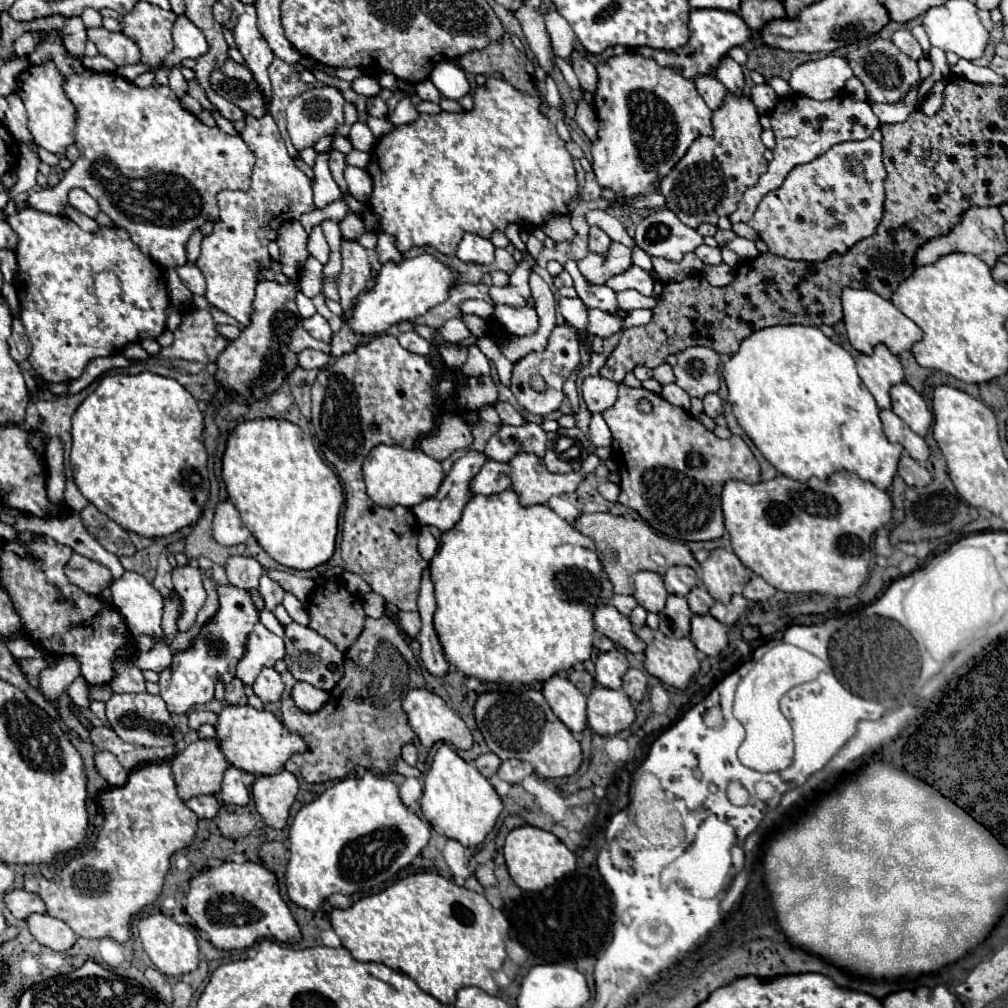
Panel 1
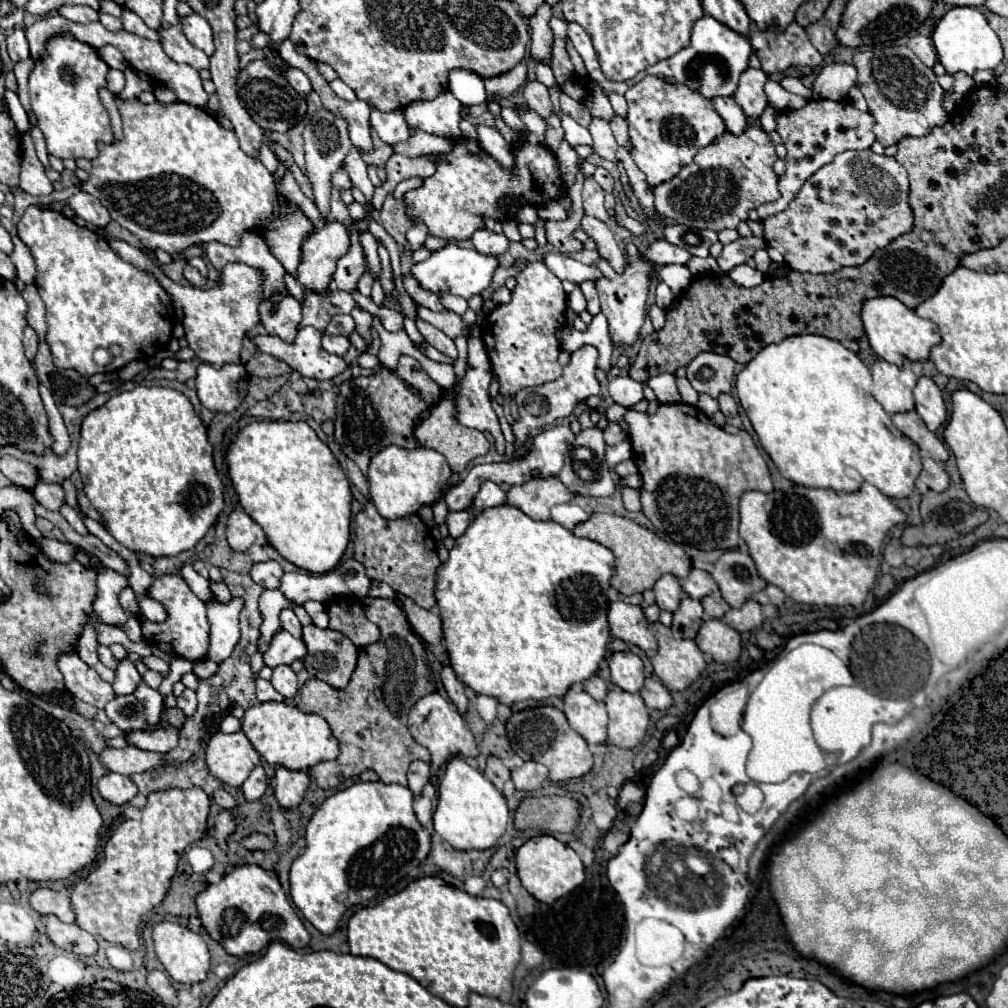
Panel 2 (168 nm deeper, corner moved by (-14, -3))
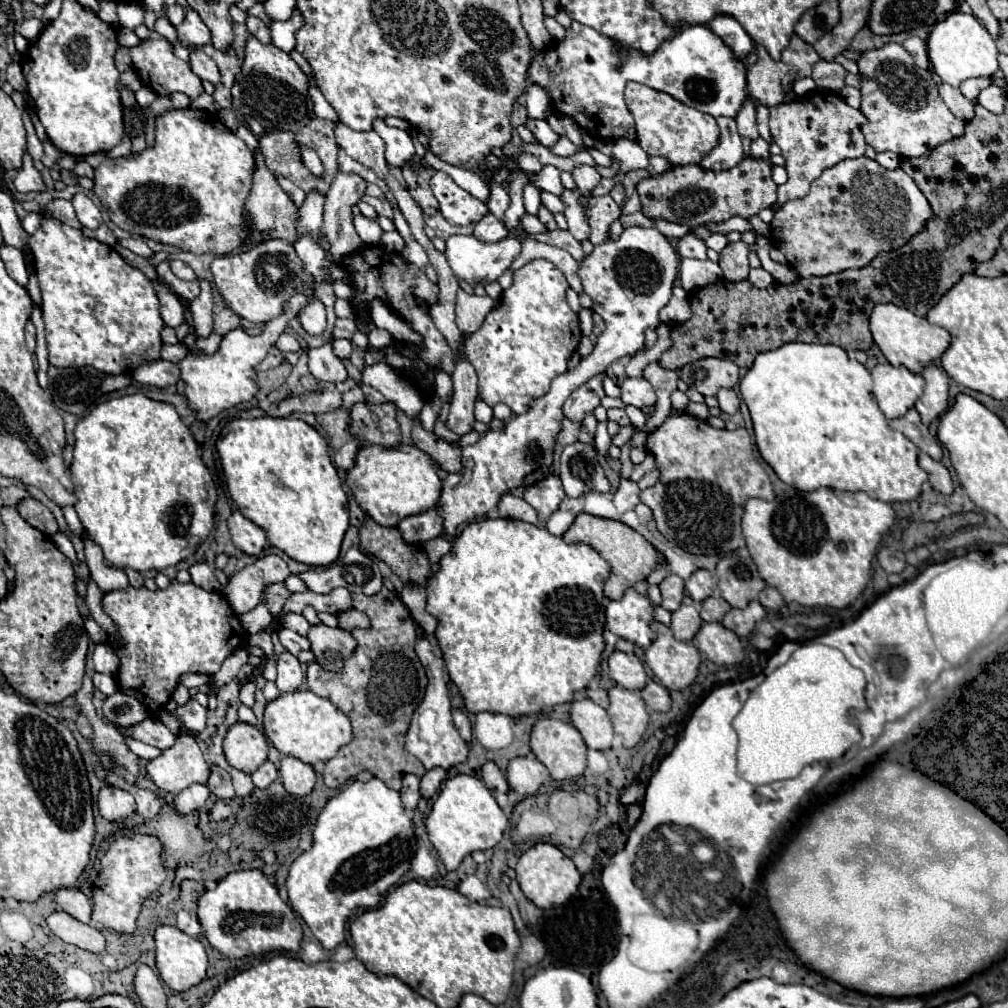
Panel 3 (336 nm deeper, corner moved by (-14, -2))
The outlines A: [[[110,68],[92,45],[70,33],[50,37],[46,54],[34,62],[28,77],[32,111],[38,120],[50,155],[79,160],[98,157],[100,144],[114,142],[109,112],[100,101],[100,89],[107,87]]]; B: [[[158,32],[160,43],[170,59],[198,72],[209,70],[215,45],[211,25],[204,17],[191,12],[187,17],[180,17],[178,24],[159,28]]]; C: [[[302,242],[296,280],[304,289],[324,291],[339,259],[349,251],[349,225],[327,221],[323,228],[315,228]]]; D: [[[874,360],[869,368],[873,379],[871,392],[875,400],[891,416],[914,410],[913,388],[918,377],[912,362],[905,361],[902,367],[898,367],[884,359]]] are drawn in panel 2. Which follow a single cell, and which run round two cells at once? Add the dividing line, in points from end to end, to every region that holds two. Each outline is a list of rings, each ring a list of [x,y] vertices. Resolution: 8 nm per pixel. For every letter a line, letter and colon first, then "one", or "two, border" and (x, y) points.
A: one
B: two, border (178, 23), (185, 37), (209, 56)
C: one
D: one

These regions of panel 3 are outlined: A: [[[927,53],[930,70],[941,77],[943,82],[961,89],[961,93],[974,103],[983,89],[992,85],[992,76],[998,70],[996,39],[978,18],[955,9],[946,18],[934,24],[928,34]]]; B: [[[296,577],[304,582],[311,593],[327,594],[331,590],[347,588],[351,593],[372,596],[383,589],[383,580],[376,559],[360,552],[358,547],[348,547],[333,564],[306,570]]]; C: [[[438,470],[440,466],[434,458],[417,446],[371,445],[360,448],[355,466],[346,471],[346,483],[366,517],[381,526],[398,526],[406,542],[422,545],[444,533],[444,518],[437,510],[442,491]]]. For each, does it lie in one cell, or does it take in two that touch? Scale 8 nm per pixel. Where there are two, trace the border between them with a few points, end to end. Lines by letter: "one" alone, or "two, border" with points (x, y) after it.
A: two, border (990, 77), (971, 77), (965, 79), (958, 86)
B: one
C: two, border (436, 507), (429, 507), (418, 513), (407, 515), (398, 525)

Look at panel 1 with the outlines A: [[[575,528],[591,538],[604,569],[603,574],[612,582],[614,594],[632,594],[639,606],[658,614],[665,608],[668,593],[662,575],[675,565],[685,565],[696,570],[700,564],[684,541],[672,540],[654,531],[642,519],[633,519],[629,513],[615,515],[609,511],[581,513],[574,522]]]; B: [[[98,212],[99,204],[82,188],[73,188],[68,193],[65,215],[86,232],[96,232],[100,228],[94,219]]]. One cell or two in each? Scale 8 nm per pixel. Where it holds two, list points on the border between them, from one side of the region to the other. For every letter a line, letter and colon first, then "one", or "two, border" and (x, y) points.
A: two, border (661, 575), (647, 569), (639, 570), (632, 577), (633, 594)
B: two, border (66, 202), (80, 211), (93, 219)

